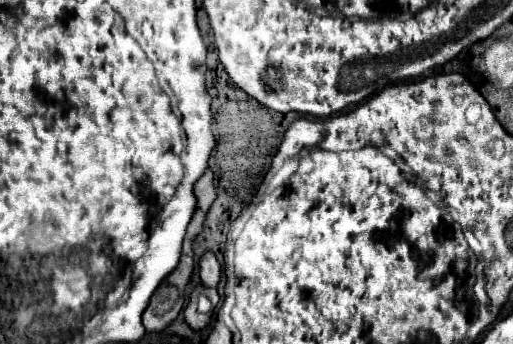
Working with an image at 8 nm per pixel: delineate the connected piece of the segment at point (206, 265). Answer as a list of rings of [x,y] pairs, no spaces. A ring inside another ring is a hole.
[[[206,253],[200,261],[200,279],[202,279],[202,285],[204,287],[218,287],[220,283],[220,275],[222,275],[222,269],[220,269],[220,263],[216,261],[214,253]]]

